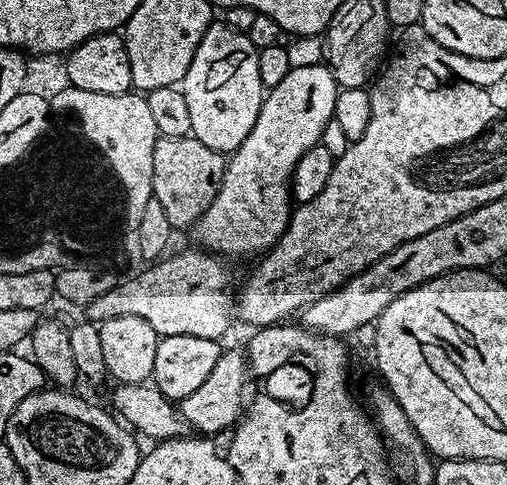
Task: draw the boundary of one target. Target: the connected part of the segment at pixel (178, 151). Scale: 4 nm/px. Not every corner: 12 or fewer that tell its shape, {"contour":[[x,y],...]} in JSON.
{"contour":[[161,136],[152,195],[172,231],[217,196],[224,155],[194,136]]}

